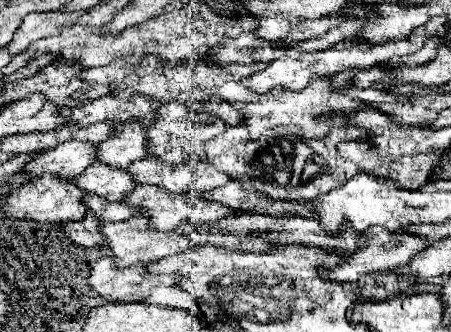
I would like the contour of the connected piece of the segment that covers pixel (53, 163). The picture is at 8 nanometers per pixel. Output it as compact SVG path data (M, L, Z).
M63 142L39 154L23 170L33 176L49 172L59 178L73 178L73 174L81 174L85 166L93 164L93 146L91 142Z

